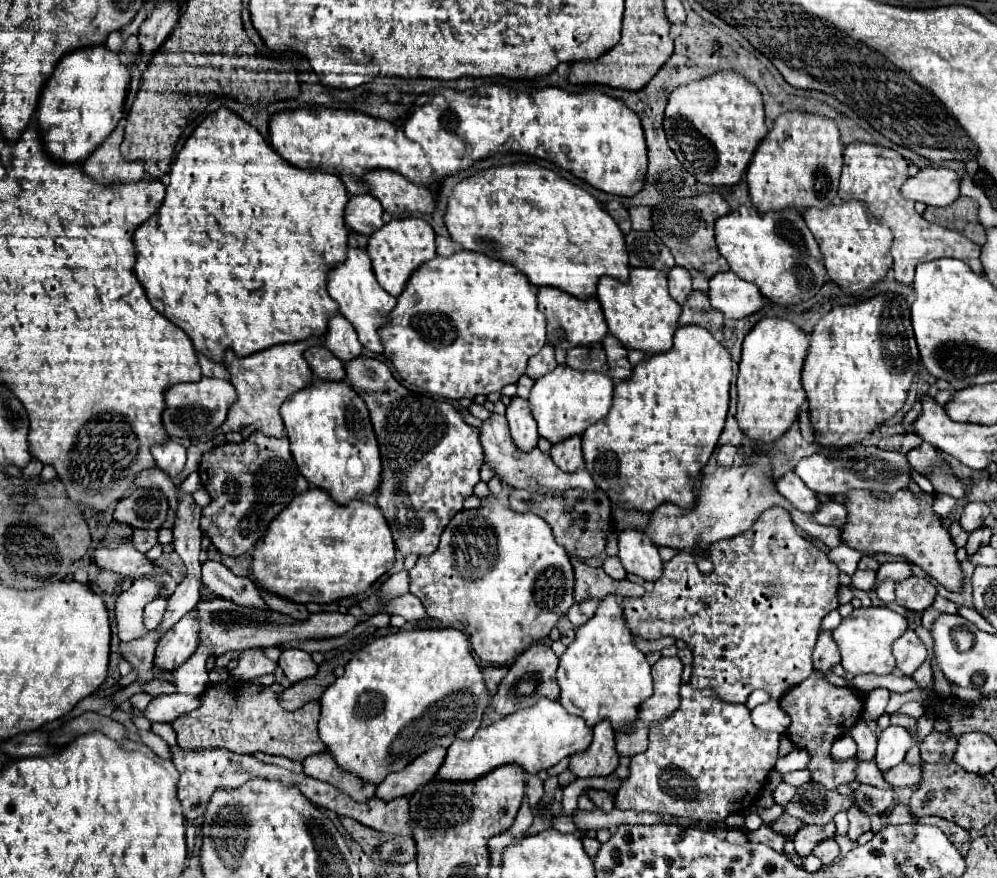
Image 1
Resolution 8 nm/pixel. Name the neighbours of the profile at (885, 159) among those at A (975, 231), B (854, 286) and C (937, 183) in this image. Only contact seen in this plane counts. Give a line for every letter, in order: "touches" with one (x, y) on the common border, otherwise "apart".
A: touches (952, 230)
B: touches (878, 220)
C: touches (901, 192)

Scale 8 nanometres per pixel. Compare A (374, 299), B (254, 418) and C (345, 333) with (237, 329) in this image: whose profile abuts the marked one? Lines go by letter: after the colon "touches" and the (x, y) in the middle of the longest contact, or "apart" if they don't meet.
A: touches (326, 280)
B: touches (267, 348)
C: touches (327, 323)

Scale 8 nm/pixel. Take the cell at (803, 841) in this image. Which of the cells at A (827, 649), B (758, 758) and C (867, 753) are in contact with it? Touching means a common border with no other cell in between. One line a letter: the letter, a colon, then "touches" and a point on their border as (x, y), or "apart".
A: apart
B: apart
C: apart

